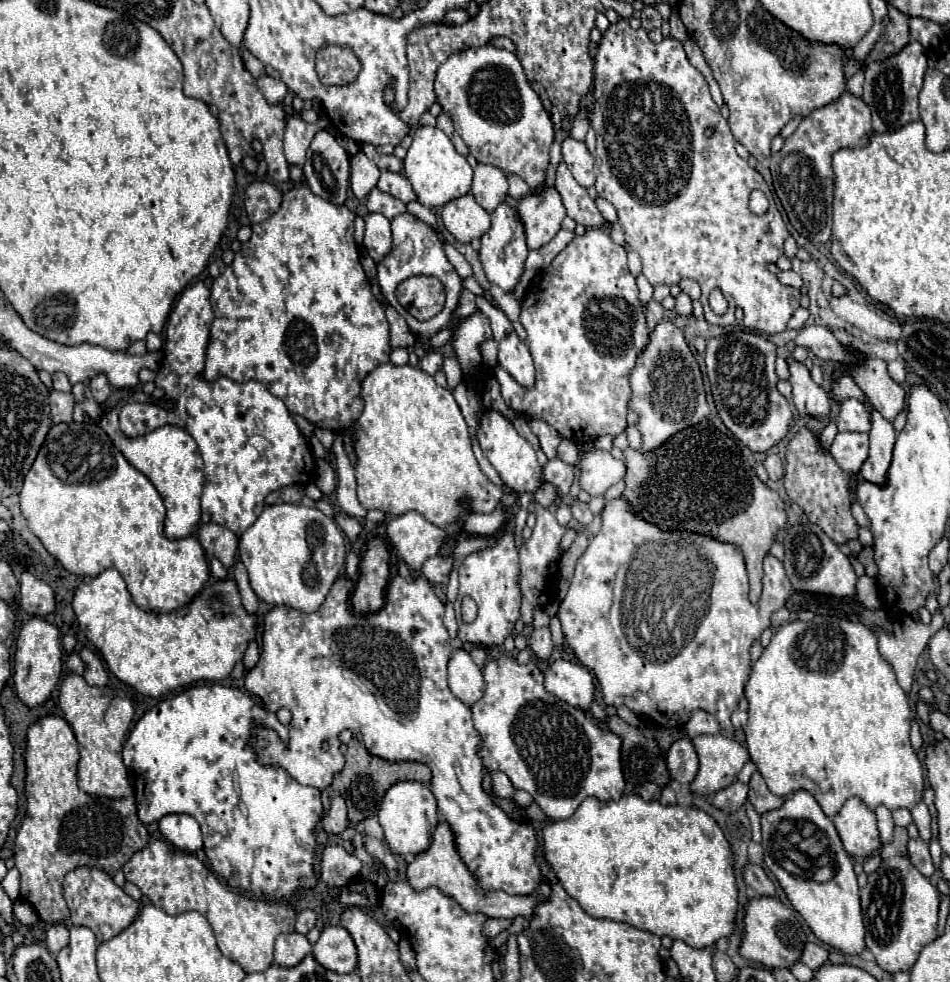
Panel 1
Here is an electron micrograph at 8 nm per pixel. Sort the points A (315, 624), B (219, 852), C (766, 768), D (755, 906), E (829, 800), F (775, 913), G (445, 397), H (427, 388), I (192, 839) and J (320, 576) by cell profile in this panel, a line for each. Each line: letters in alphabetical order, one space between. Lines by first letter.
A
B
C E
D F
G H
I
J

